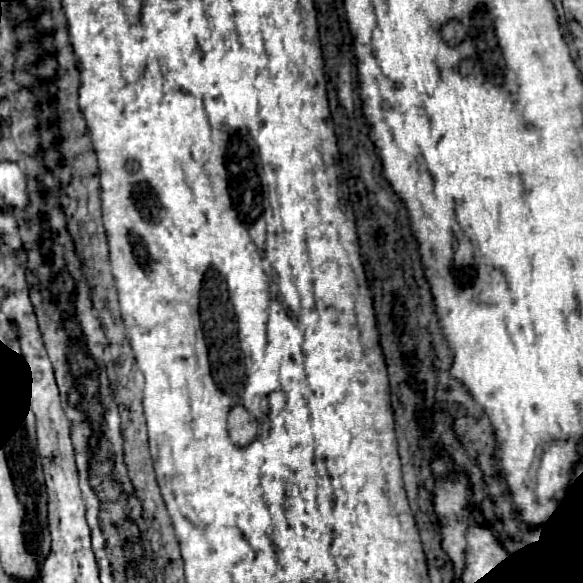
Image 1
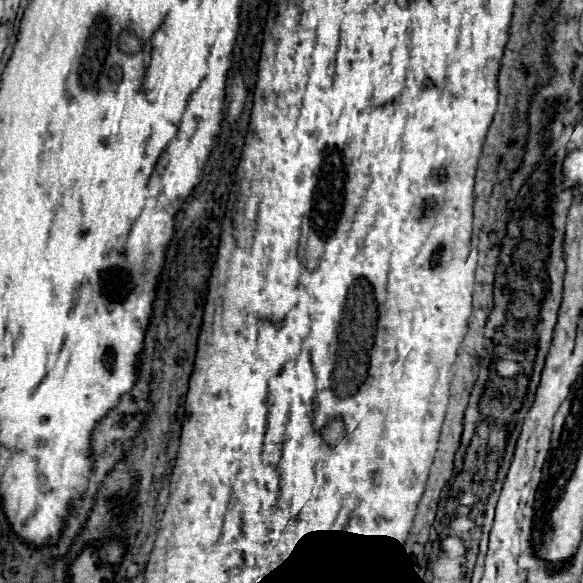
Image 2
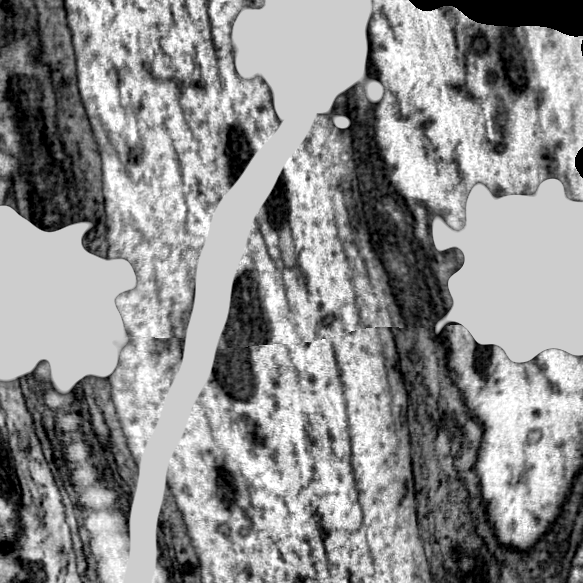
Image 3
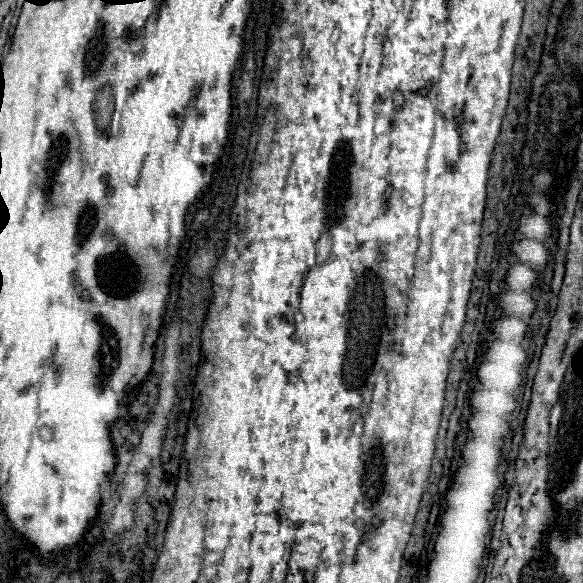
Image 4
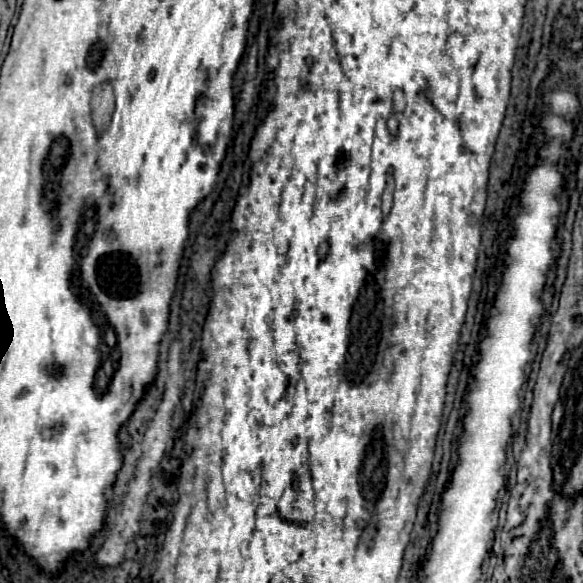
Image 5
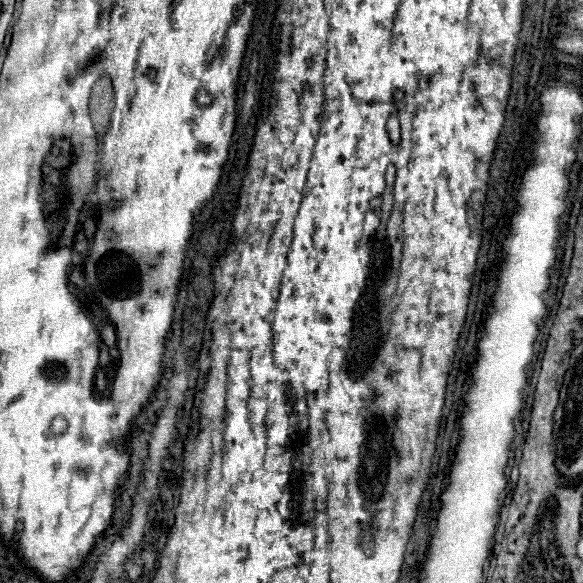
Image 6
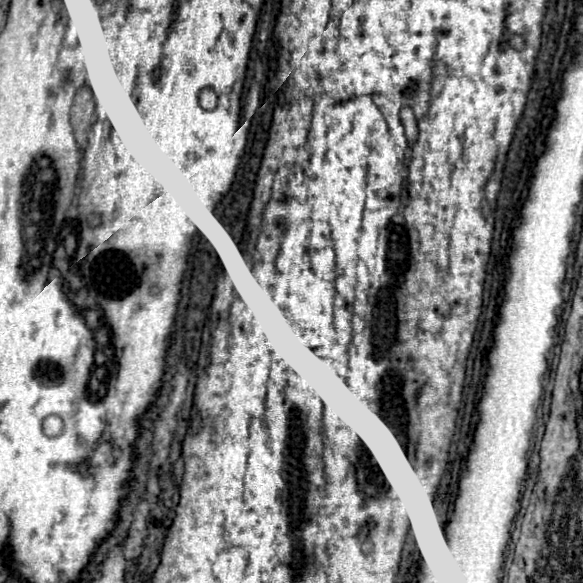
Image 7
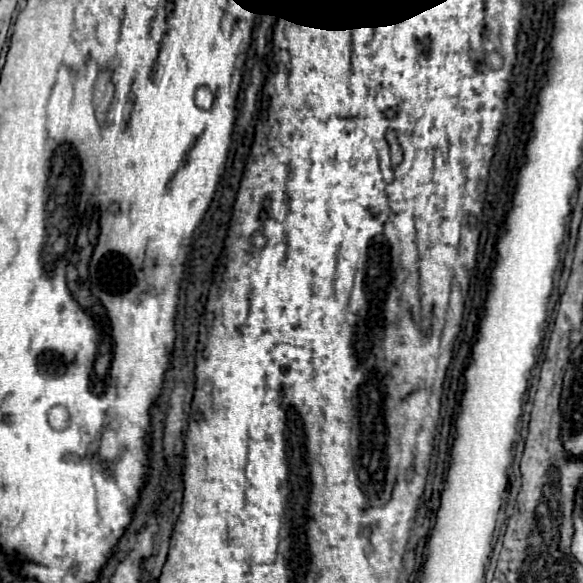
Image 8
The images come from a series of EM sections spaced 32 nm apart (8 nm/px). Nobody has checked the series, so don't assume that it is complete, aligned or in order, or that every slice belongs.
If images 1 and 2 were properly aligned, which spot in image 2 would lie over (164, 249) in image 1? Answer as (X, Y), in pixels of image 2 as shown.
(409, 261)

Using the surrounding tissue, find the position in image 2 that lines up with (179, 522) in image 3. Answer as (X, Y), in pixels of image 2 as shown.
(420, 513)

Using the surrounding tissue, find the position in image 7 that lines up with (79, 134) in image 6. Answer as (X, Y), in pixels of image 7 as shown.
(60, 148)

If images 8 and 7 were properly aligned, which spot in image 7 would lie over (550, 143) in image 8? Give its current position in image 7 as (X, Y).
(570, 129)

